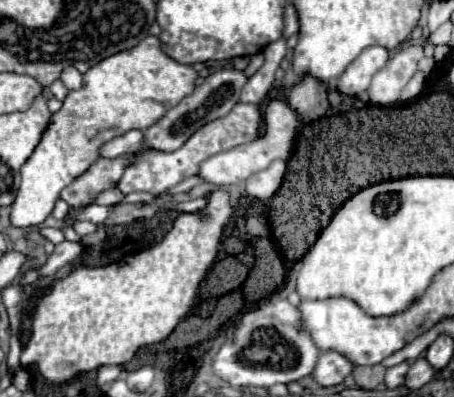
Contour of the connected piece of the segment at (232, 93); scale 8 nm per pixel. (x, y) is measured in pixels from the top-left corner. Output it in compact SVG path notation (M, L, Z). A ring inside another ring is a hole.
M220 69L220 71L212 73L212 75L208 75L206 81L194 89L192 95L184 97L160 121L156 121L152 127L148 127L144 131L146 141L148 141L148 149L174 151L174 149L182 147L188 141L188 137L192 133L196 133L202 125L224 117L238 103L242 87L246 85L246 81L248 81L248 77L242 71L236 71L236 69Z

